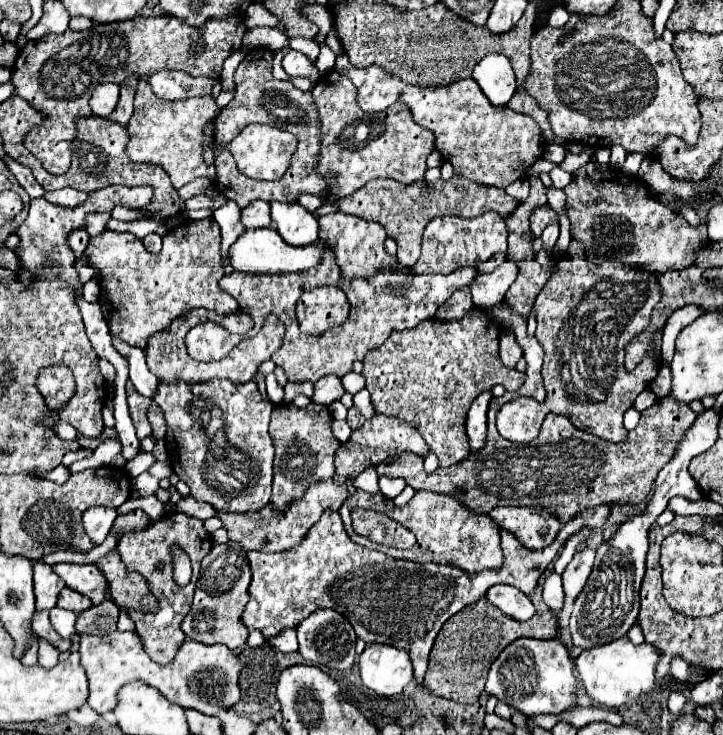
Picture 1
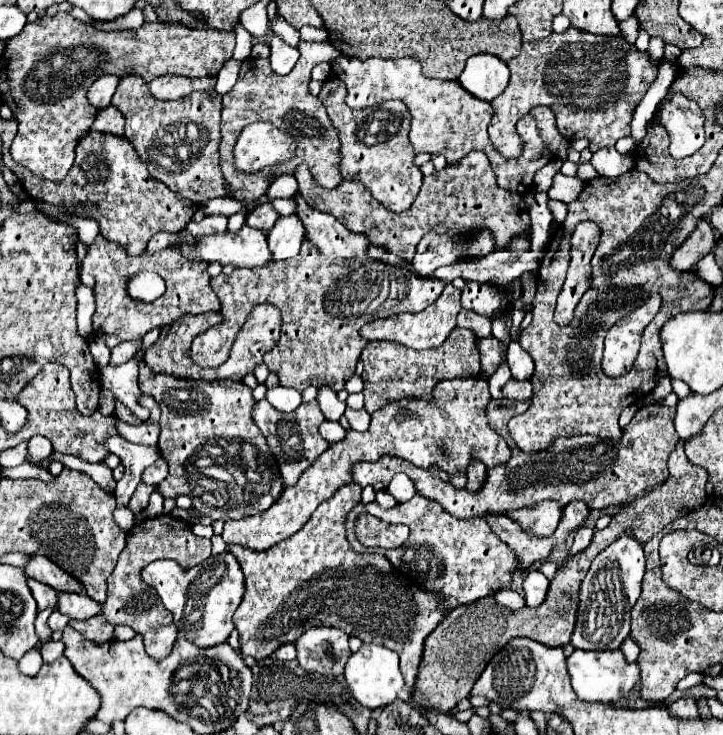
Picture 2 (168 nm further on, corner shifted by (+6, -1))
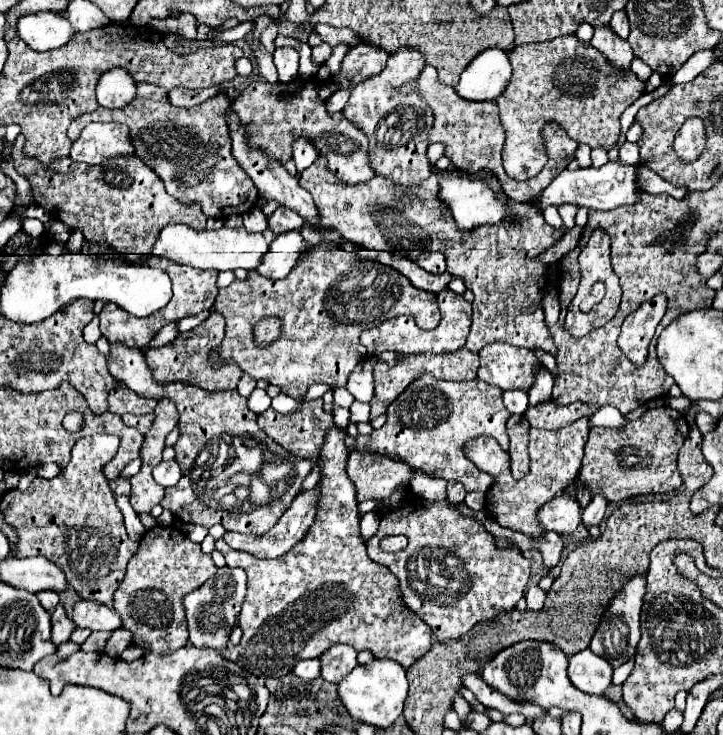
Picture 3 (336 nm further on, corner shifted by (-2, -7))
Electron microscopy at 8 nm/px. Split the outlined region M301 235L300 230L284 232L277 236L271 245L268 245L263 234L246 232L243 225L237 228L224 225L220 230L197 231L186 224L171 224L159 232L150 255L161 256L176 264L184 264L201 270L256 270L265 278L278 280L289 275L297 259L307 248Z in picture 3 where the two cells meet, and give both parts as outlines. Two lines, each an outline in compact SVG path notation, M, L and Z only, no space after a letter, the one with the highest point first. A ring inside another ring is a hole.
M179 223L165 226L159 232L150 255L161 256L176 264L184 264L201 270L236 271L244 269L252 271L257 269L268 248L269 245L265 242L263 234L246 232L243 225L237 228L224 225L220 230L197 231L186 224Z
M292 230L277 236L262 256L256 272L274 280L287 277L299 256L307 248L301 235L300 230Z

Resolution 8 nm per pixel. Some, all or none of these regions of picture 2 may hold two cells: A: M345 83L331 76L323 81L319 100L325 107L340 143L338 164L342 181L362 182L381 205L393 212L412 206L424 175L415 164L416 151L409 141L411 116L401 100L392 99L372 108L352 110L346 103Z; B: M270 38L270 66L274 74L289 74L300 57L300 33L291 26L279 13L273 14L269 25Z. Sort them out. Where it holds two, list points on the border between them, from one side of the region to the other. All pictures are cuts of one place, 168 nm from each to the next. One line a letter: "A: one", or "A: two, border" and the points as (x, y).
A: one
B: two, border (272, 35), (276, 34), (282, 40), (298, 49)

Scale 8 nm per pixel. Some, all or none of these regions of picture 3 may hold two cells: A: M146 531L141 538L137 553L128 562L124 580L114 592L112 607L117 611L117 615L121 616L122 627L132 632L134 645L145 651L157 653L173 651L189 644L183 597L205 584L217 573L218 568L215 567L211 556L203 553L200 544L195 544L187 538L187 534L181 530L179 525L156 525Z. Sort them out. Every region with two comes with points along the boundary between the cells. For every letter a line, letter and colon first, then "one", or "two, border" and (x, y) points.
A: one

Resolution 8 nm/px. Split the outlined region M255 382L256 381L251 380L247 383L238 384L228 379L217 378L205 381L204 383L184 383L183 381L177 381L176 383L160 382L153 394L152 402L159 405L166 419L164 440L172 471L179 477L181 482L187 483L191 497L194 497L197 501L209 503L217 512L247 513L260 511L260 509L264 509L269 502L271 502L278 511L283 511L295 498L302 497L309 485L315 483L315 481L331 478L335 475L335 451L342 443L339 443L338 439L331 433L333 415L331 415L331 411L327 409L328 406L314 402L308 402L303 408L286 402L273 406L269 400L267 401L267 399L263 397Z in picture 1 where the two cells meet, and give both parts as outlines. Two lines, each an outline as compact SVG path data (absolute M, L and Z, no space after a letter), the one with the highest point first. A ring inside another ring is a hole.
M217 378L204 383L160 382L153 394L152 402L159 405L166 419L164 440L172 471L187 483L191 497L209 503L217 512L260 511L271 501L274 445L268 426L274 406L263 397L255 382L238 384Z
M286 402L274 405L273 407L271 422L269 422L268 426L269 436L271 436L274 445L274 473L270 502L278 511L285 510L291 501L295 498L302 497L309 485L315 483L315 481L331 478L335 475L335 451L342 443L339 443L338 439L331 433L333 415L331 415L331 411L327 407L314 402L308 402L303 408Z

